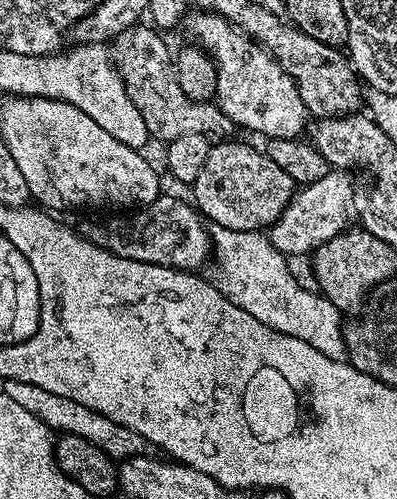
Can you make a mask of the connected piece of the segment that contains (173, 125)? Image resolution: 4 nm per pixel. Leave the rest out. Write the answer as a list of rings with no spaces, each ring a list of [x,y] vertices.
[[[145,26],[128,27],[116,35],[111,41],[111,54],[123,81],[123,89],[127,89],[127,97],[131,97],[135,109],[143,113],[143,121],[147,124],[150,136],[162,141],[170,141],[185,134],[228,136],[225,134],[234,130],[235,124],[218,109],[216,102],[192,99],[183,93],[183,89],[179,89],[173,64],[174,52],[169,52],[168,45],[156,35],[158,32],[152,26]]]

